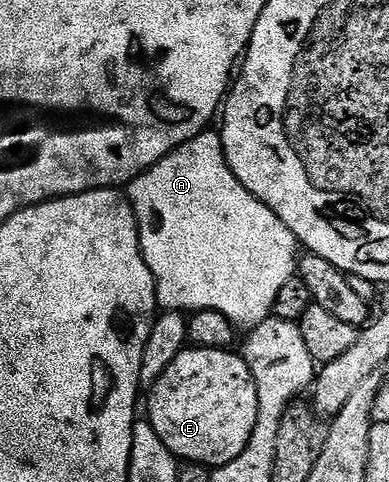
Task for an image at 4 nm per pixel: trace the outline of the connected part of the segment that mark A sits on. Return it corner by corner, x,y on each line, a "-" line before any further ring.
208,130
201,133
200,136
194,136
192,140
185,142
165,158
161,158
161,162
157,162
131,181
125,195
131,201
131,208
139,223
139,245
145,262
155,279
155,299
160,309
184,314
217,310
221,314
225,314
225,318
229,318
232,324
236,326
244,324
244,329
247,330
265,322
274,313
277,294
281,294
281,286
285,286
285,282
291,280
291,277
297,272
297,255
295,256
297,241
295,235
289,230
289,226
285,226
285,222
281,222
281,218
277,218
277,214
273,214
273,210
269,210
269,206
265,206
256,196
249,194
249,190
245,190
245,186
241,186
241,182
235,177
225,158
223,138
218,131

